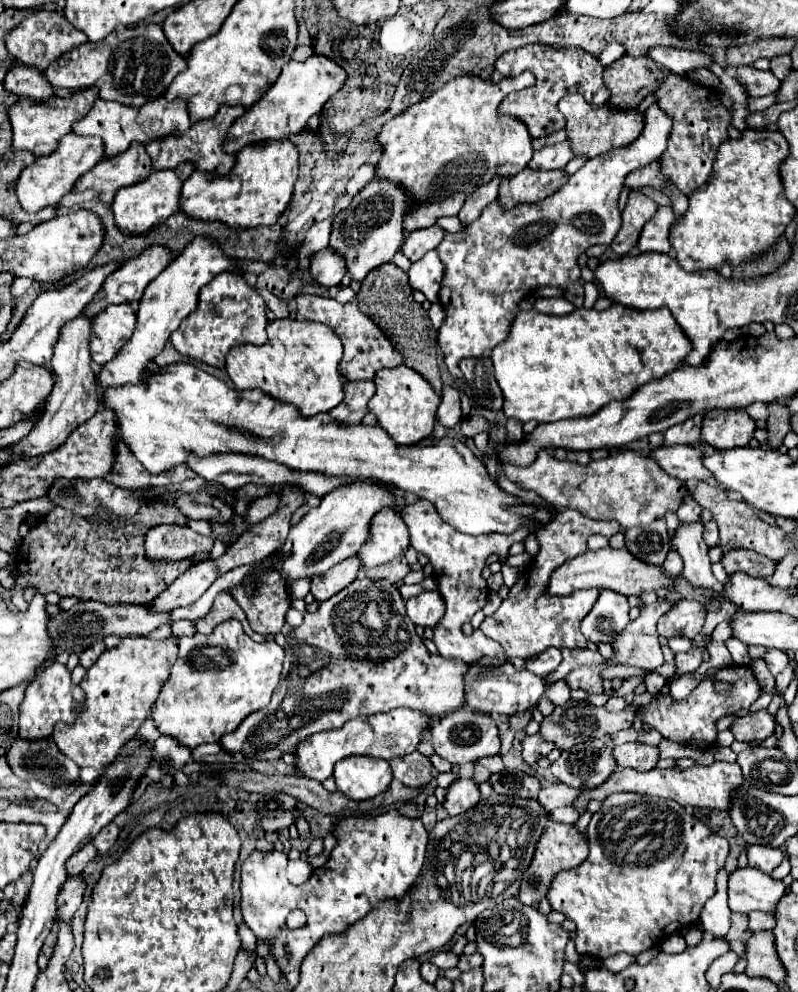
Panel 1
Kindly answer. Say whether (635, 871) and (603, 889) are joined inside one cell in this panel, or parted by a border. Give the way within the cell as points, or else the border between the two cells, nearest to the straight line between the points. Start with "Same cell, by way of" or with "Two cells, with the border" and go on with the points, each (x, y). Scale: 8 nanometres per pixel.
Same cell, by way of (631, 897), (613, 902)

